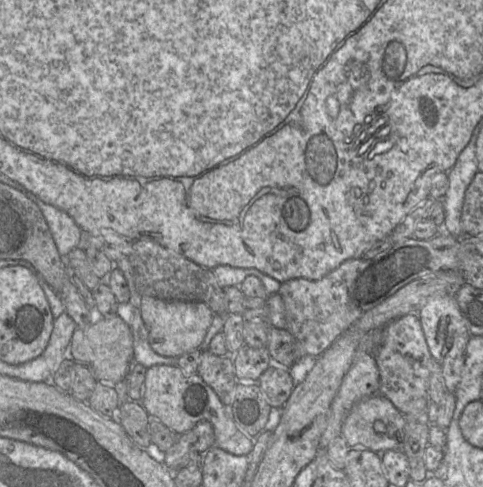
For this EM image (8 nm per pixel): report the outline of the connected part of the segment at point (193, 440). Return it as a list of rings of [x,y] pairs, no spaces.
[[[198,422],[191,430],[179,435],[176,443],[164,452],[163,463],[170,470],[182,467],[183,457],[190,452],[205,453],[214,446],[215,436],[211,423]]]

